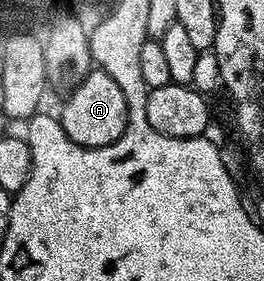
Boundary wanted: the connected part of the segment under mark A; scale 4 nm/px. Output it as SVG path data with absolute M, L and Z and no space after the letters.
M93 70L66 97L63 112L58 113L59 123L73 142L86 148L100 148L116 144L123 139L127 126L127 94L124 85L113 82L105 70Z

